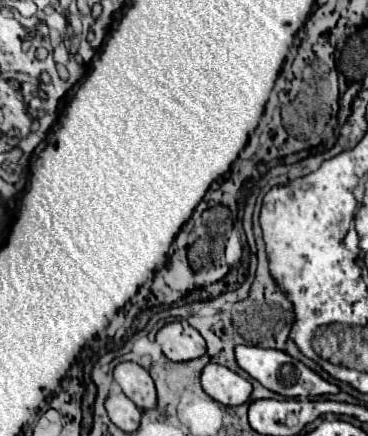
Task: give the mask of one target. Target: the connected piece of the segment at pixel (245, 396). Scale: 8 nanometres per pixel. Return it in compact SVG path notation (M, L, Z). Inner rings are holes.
M210 363L202 371L204 391L222 405L244 405L252 395L252 385L238 373Z

